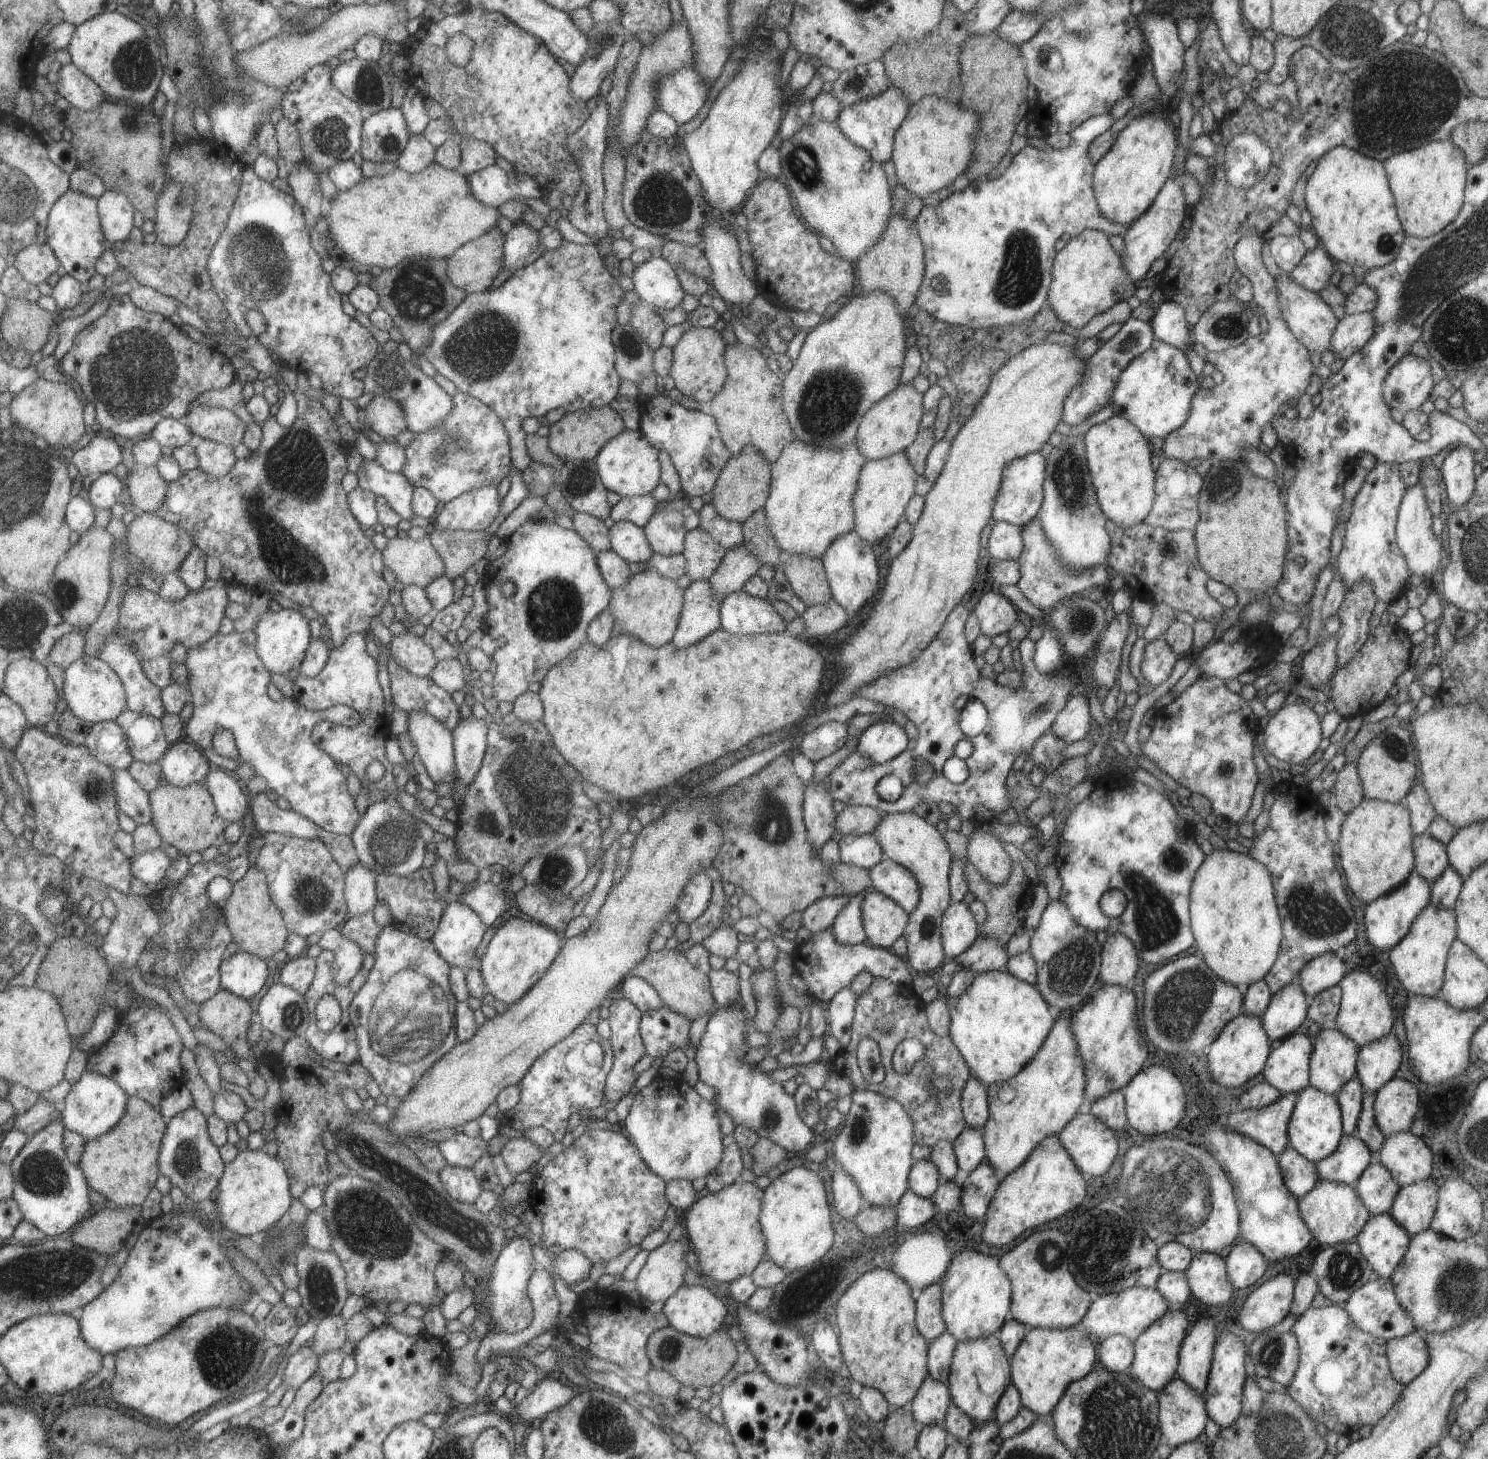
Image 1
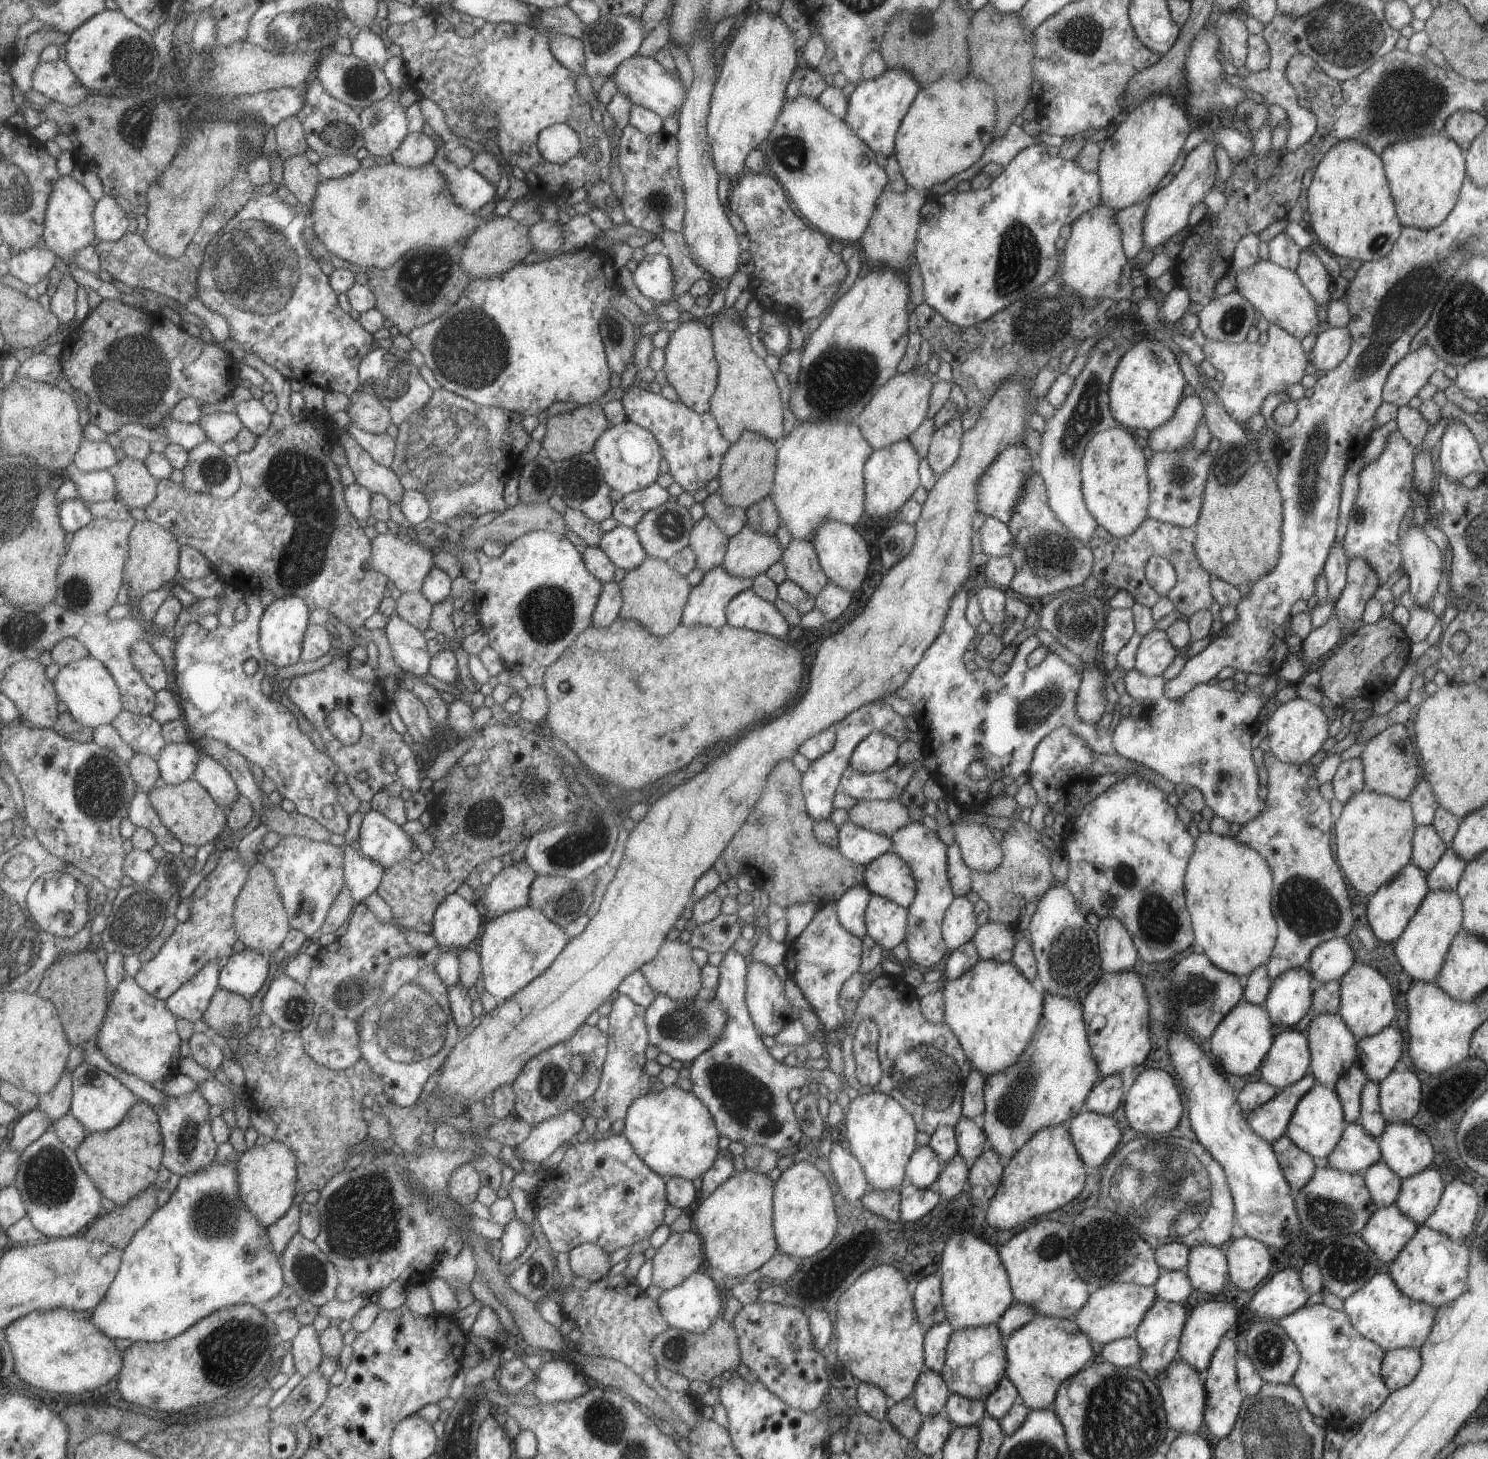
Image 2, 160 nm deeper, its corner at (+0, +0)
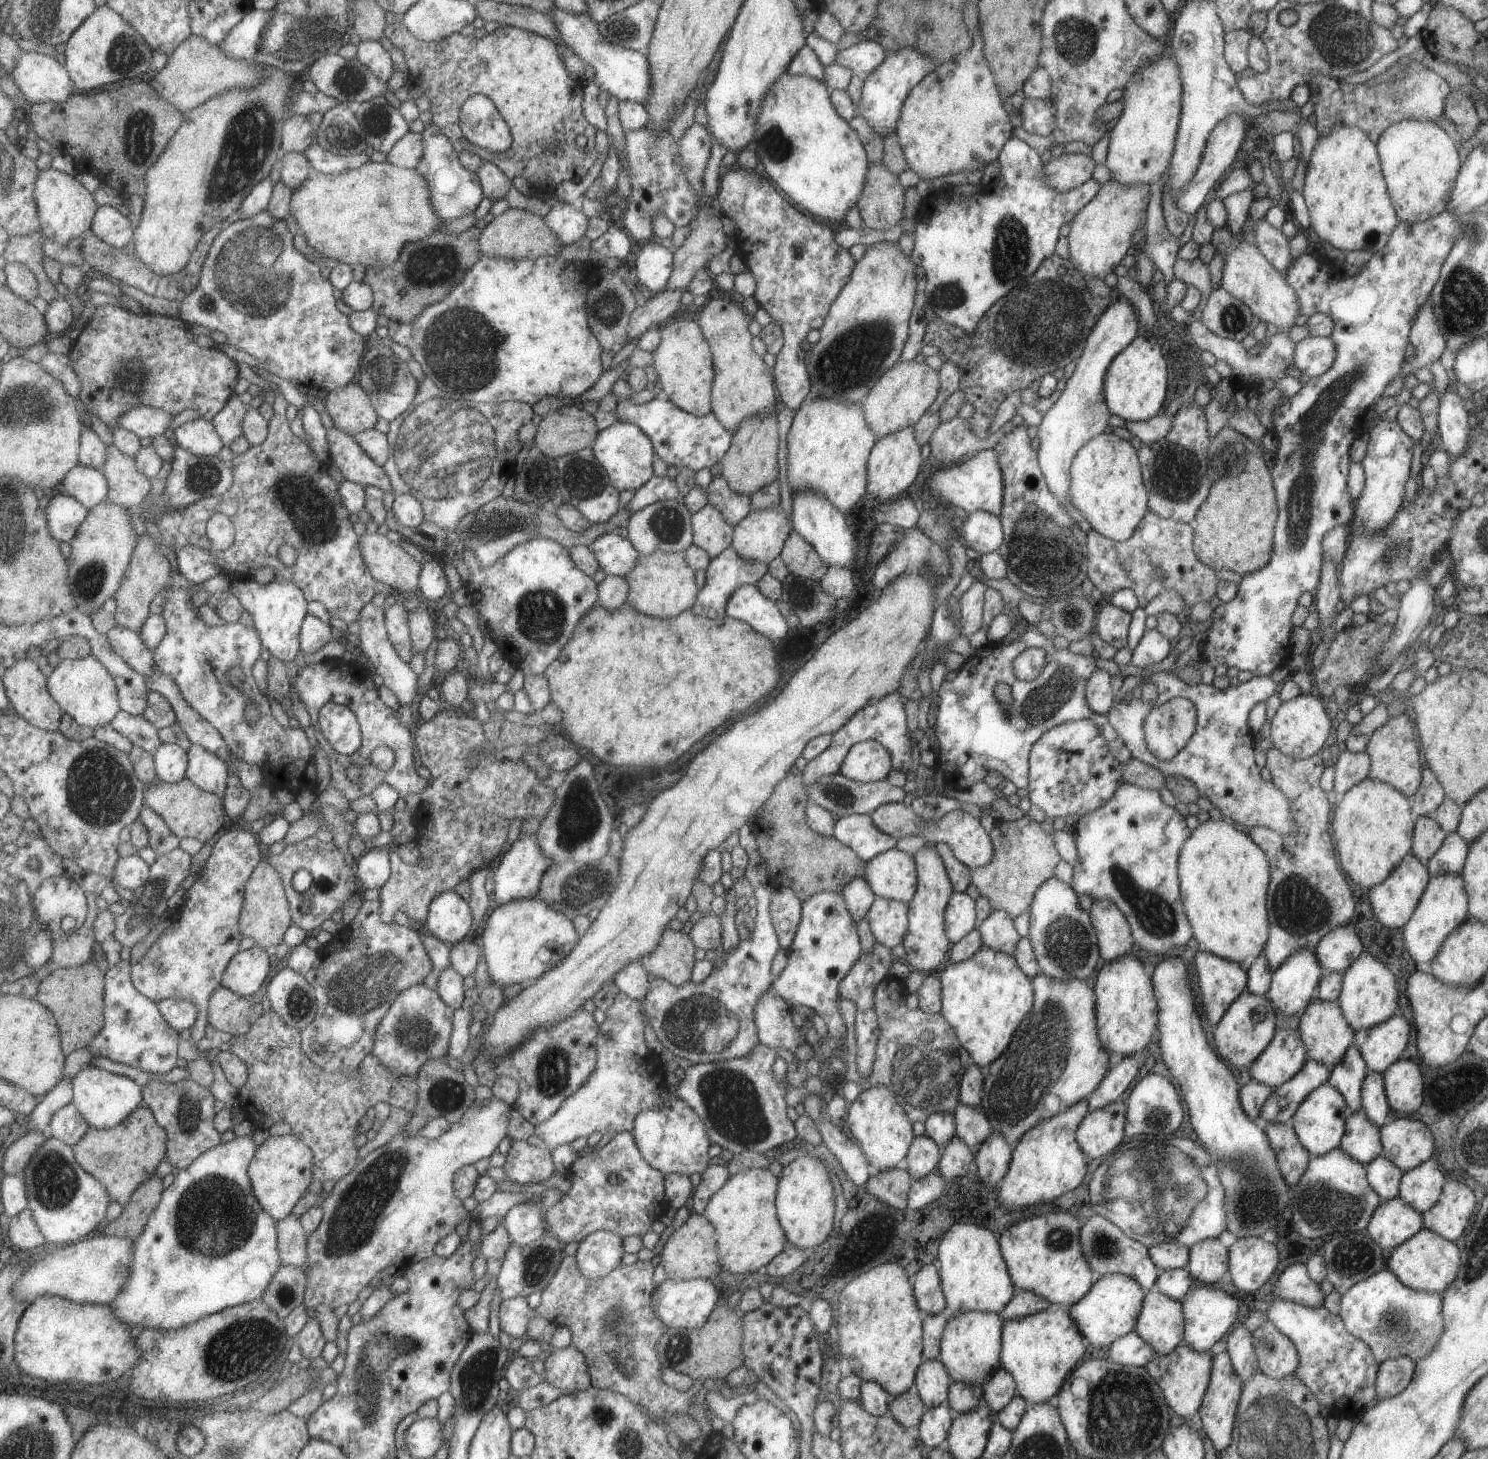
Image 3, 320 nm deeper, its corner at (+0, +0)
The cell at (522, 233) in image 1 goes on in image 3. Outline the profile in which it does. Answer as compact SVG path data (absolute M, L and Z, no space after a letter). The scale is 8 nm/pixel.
M558 201L555 206L551 206L544 219L554 236L563 245L571 244L585 236L589 220L581 213L577 203L571 204L565 201Z

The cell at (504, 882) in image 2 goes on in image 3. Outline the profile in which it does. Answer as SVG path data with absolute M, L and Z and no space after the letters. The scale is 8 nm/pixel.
M519 833L517 839L501 858L497 871L493 875L494 891L492 893L495 896L495 903L500 905L513 899L535 897L540 878L552 863L550 858L544 857L539 850L535 833Z

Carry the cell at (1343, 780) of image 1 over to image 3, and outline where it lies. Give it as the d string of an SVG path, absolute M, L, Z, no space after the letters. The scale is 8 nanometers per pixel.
M1343 750L1338 754L1338 759L1333 764L1334 785L1332 790L1337 796L1344 794L1351 786L1361 782L1368 776L1370 758L1365 751Z

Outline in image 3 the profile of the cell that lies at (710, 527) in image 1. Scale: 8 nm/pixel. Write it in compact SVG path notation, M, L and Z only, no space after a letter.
M720 473L712 477L706 488L708 503L721 511L721 516L735 526L750 511L750 497L734 493Z

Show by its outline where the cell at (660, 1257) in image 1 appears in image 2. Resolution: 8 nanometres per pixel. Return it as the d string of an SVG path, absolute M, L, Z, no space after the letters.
M695 1232L671 1233L656 1249L651 1284L662 1291L681 1284L693 1271L705 1269L702 1240Z

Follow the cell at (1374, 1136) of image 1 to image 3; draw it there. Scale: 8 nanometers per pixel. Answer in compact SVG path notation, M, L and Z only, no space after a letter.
M1367 1071L1360 1088L1360 1097L1362 1111L1373 1124L1381 1128L1383 1118L1390 1112L1381 1073Z

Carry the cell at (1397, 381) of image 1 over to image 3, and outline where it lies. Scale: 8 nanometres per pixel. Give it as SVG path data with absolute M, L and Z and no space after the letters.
M1430 300L1420 304L1417 309L1408 334L1408 342L1414 348L1414 355L1405 360L1399 374L1387 384L1383 396L1396 396L1403 388L1401 379L1410 374L1414 368L1429 368L1431 362L1439 359L1446 348L1443 333L1439 329Z

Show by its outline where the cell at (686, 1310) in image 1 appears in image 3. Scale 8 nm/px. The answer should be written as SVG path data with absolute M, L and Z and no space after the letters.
M666 1278L654 1287L651 1298L654 1313L667 1328L694 1329L702 1327L716 1307L717 1292L709 1279L676 1281Z

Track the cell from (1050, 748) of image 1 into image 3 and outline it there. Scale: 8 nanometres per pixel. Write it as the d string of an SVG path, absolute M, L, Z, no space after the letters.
M1091 719L1067 721L1046 730L1031 745L1028 756L1027 797L1030 804L1043 810L1045 816L1052 819L1061 816L1083 816L1106 803L1121 784L1122 763L1110 751L1098 726Z

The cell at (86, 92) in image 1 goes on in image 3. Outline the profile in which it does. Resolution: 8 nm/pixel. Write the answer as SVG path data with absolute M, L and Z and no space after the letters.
M22 51L16 57L12 77L24 96L32 103L65 102L73 96L75 83L66 65L59 64L51 55Z

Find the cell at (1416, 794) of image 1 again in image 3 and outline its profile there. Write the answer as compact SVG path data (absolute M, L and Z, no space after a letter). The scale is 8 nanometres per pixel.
M1426 765L1422 769L1419 788L1410 798L1410 807L1415 817L1433 817L1441 801L1445 798L1441 783L1433 771Z

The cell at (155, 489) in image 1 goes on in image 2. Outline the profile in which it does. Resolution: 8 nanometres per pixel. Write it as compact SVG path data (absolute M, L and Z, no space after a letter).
M125 456L118 466L117 499L129 507L145 510L157 498L160 479L152 475L141 459Z

